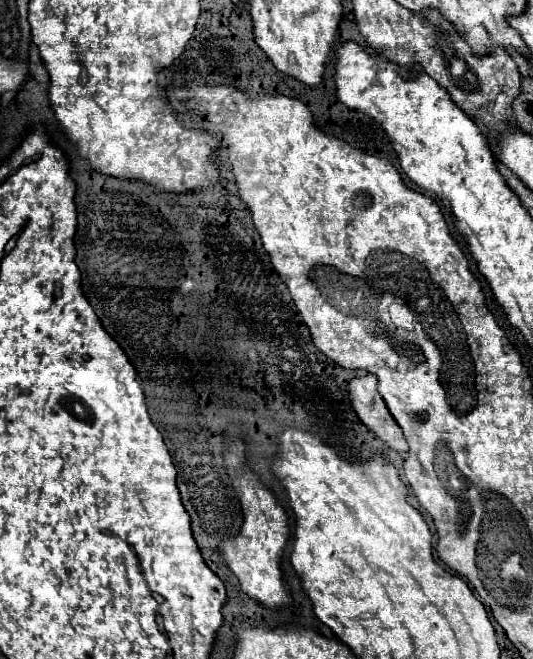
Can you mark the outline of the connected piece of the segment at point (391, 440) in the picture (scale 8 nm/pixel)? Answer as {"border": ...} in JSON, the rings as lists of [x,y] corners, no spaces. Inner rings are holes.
{"border":[[[367,374],[363,378],[355,378],[349,384],[351,404],[359,416],[359,420],[375,432],[389,448],[397,452],[407,452],[405,436],[385,406],[385,400],[377,392],[377,378]]]}

